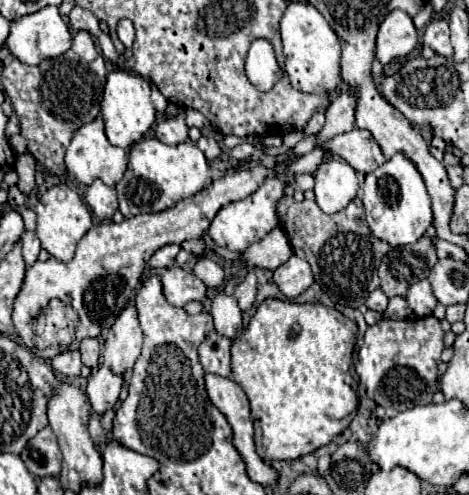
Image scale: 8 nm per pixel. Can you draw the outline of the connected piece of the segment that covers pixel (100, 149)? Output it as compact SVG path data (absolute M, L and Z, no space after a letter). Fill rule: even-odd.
M96 117L94 121L82 125L74 133L74 137L72 137L72 141L70 141L68 149L66 149L66 167L68 167L68 173L74 175L84 185L90 185L98 177L106 185L116 185L120 181L120 177L124 175L126 165L128 165L126 151L120 149L120 147L110 145L110 141L104 135L104 121L102 121L102 117Z

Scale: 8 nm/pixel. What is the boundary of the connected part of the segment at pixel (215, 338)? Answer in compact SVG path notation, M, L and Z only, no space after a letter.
M216 331L208 333L208 337L200 343L200 363L208 373L216 373L222 377L230 377L230 339L218 335Z

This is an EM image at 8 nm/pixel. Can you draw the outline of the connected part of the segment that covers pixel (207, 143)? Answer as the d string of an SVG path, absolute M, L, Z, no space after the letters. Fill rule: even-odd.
M202 135L200 139L198 139L198 149L206 155L206 159L208 161L214 161L216 157L220 157L220 145L218 145L218 141L214 139L214 137L210 137L210 135Z

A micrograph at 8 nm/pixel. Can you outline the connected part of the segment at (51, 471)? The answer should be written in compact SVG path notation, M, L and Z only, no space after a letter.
M50 427L40 429L32 441L28 441L26 449L20 453L26 467L34 473L34 477L58 477L62 467L62 453L58 449L56 437Z

